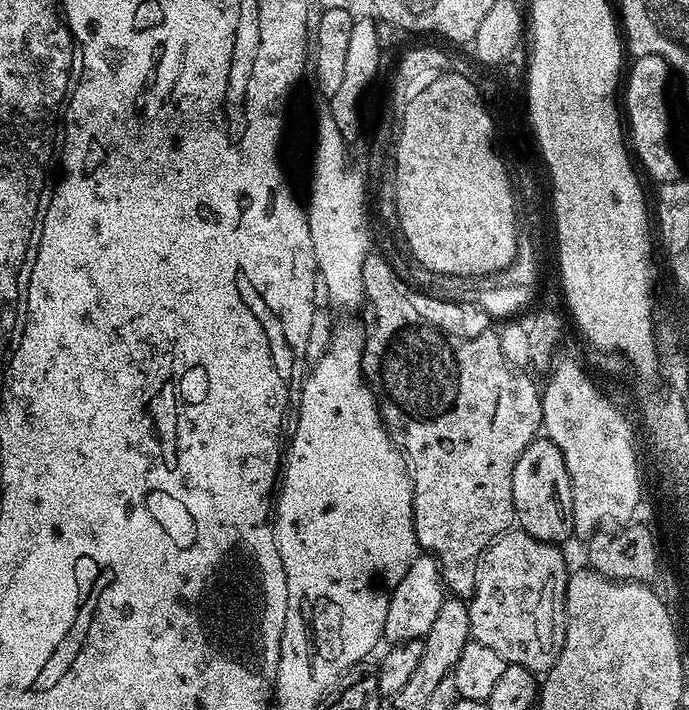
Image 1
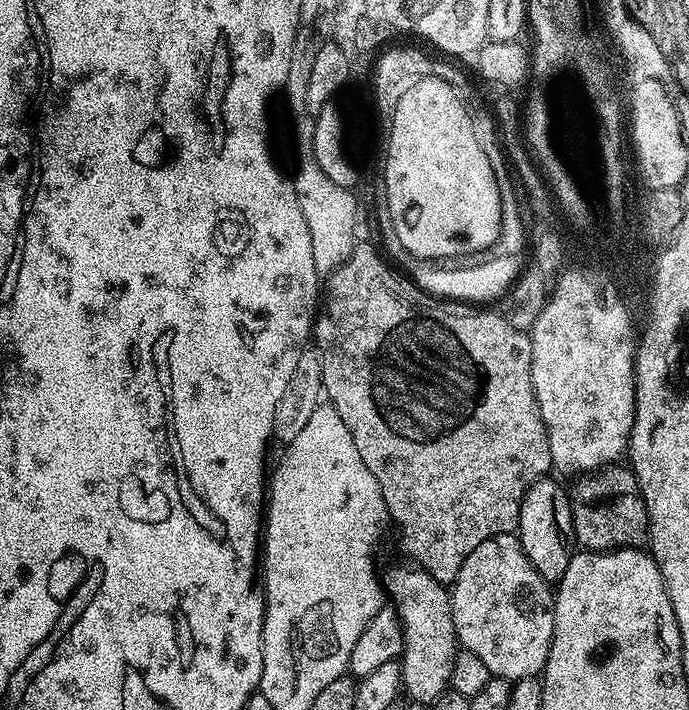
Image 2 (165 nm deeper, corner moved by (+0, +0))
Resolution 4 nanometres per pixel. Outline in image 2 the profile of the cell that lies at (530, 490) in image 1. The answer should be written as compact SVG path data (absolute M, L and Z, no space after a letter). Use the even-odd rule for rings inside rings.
M541 478L530 485L522 502L518 535L526 558L530 558L530 566L534 566L534 570L538 570L538 574L549 585L559 585L577 547L570 496L566 488L555 484L552 478Z

